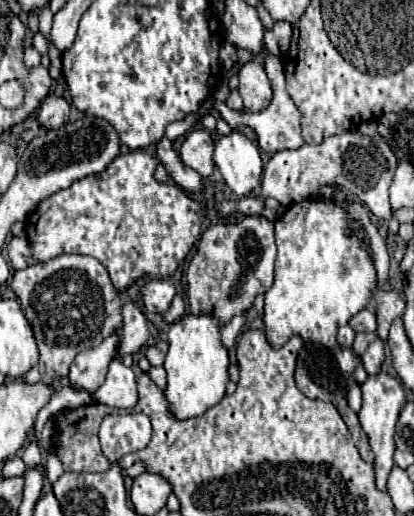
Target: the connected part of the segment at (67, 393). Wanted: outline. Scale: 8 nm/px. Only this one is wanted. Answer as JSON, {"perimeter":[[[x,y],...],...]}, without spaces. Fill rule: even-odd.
{"perimeter":[[[65,385],[61,387],[53,397],[51,401],[39,411],[39,417],[37,417],[37,423],[35,423],[35,431],[41,431],[45,421],[53,415],[53,413],[59,413],[63,409],[73,409],[73,407],[83,407],[83,405],[89,405],[93,401],[91,393],[85,391],[85,389],[77,389],[73,385]]]}

